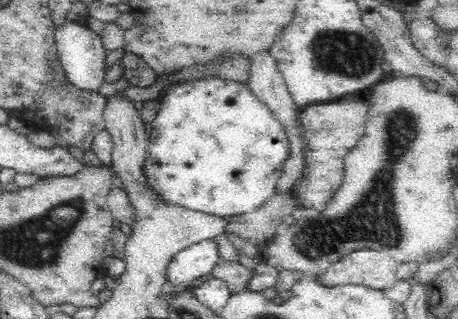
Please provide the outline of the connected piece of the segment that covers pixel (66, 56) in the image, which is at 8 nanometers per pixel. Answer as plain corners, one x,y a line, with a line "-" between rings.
67,20
66,23
60,24
55,31
55,44
57,47
57,56
60,60
63,70
68,76
68,80
74,86
82,90
98,92
100,85
104,83
106,77
106,49
100,35
90,31
86,23
78,23

